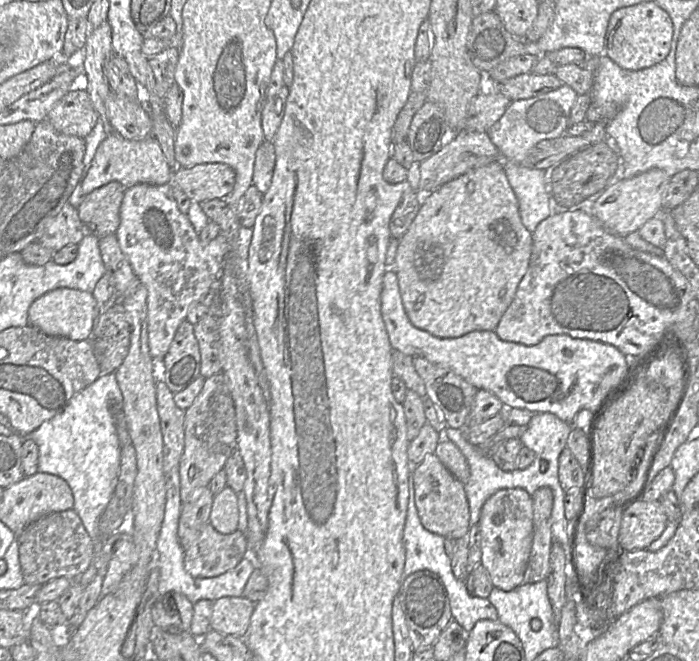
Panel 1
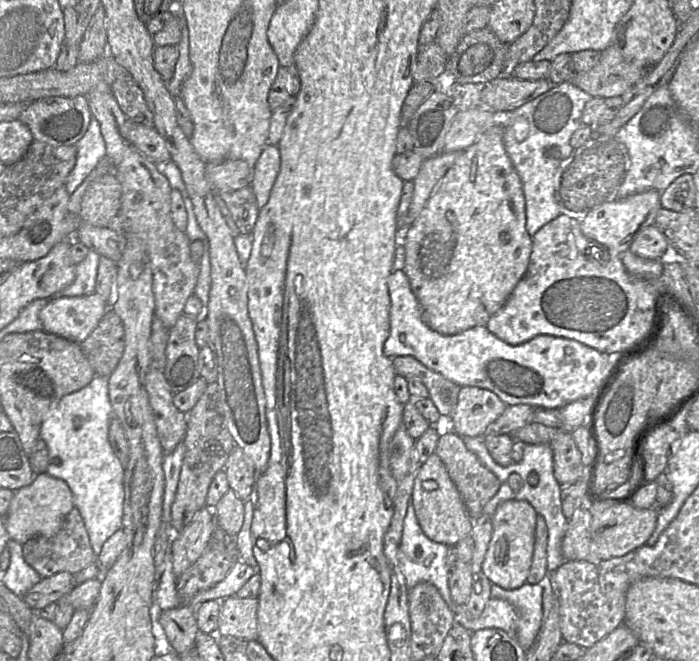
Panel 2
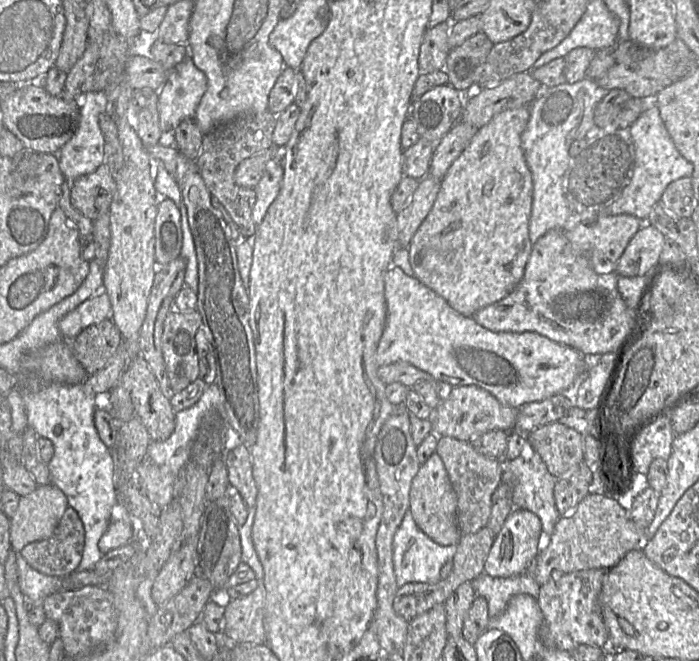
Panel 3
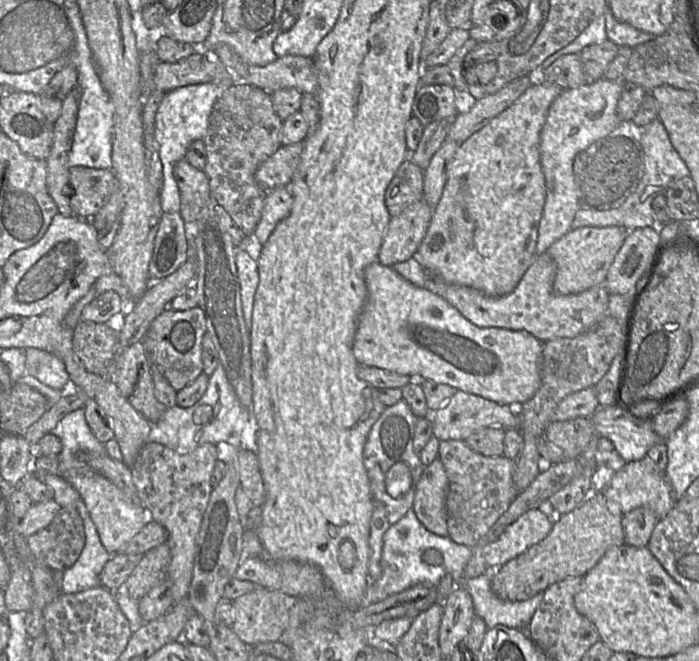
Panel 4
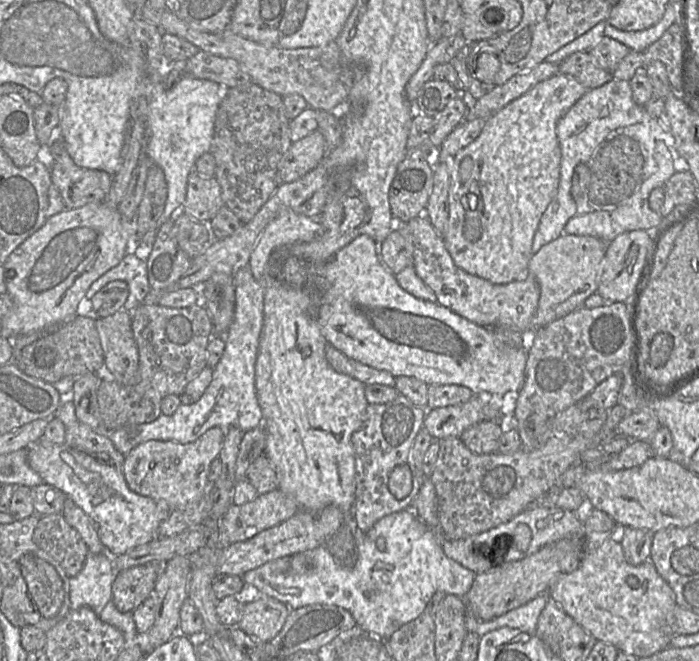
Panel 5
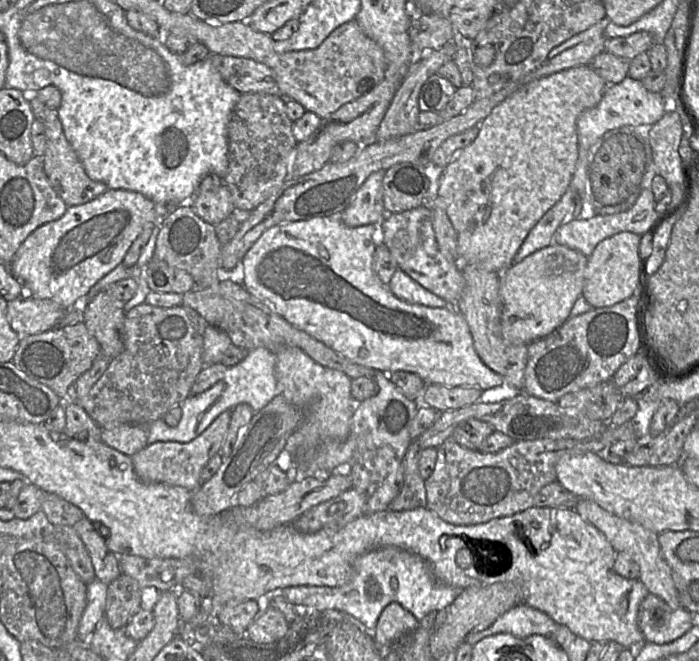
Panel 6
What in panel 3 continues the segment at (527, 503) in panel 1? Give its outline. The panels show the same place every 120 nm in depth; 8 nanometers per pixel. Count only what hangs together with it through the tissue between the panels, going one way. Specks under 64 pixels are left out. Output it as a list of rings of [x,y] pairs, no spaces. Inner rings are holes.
[[[514,508],[497,533],[484,563],[484,573],[498,578],[523,574],[542,549],[544,534],[540,518],[533,512]]]

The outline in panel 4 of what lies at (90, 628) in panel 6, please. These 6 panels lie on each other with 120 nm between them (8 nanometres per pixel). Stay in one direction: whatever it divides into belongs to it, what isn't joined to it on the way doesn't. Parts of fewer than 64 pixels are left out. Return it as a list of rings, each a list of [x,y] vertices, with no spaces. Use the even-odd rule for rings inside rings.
[[[81,498],[76,502],[76,508],[83,519],[85,530],[85,545],[77,561],[66,571],[53,571],[54,580],[64,594],[72,594],[97,586],[100,583],[100,573],[110,559],[110,553],[102,545],[97,528]]]

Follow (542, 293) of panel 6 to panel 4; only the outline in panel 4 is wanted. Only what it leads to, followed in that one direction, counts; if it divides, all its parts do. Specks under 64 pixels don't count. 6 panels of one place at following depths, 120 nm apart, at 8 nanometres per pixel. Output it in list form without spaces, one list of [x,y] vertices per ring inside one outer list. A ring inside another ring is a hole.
[[[619,226],[581,227],[571,229],[547,250],[555,264],[554,291],[560,295],[581,293],[593,286],[604,285],[608,270],[623,245],[627,231]]]

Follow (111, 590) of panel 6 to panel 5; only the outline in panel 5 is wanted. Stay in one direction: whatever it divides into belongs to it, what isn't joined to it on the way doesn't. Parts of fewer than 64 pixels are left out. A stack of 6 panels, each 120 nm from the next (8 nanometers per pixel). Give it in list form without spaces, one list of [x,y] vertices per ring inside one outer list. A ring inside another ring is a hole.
[[[151,561],[145,565],[117,571],[112,584],[112,601],[122,612],[133,612],[150,595],[167,561]]]

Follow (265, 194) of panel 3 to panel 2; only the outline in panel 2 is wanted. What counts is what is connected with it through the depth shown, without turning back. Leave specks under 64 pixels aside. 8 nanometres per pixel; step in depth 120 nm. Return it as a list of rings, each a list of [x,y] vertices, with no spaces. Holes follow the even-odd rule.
[[[266,144],[259,156],[251,182],[259,210],[270,198],[272,187],[280,171],[280,151],[277,145]]]

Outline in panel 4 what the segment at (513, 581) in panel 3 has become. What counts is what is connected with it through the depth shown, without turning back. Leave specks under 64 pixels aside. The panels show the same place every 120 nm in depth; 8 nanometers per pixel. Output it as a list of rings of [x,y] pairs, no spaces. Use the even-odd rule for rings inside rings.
[[[488,570],[463,582],[463,587],[472,598],[475,615],[484,620],[488,629],[497,625],[525,629],[543,600],[544,591],[524,601],[503,600],[492,591],[491,577],[492,571]]]

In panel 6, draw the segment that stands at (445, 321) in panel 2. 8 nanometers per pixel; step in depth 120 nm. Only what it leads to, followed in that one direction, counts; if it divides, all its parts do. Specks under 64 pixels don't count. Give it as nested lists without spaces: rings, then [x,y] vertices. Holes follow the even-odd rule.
[[[588,65],[569,68],[532,81],[518,88],[508,98],[494,107],[491,113],[479,124],[478,135],[474,142],[461,150],[455,158],[439,172],[439,179],[435,191],[430,193],[426,204],[432,209],[435,203],[439,203],[439,205],[442,205],[445,209],[450,222],[457,233],[457,250],[460,264],[476,264],[483,267],[485,270],[498,273],[502,273],[514,264],[514,256],[530,230],[537,224],[542,216],[560,200],[568,189],[579,156],[577,119],[584,111],[598,105],[606,88],[607,84],[605,81]]]

